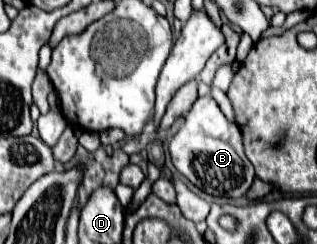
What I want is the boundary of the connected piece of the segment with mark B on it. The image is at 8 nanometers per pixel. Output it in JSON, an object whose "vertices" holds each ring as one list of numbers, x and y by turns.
{"vertices":[[211,95,197,97,189,113,185,115,183,127,169,141,169,153,175,169,187,177,201,191,215,197,233,197,245,195,255,179,253,165,245,159,241,133,233,123,227,123,227,117,221,113,219,105]]}

